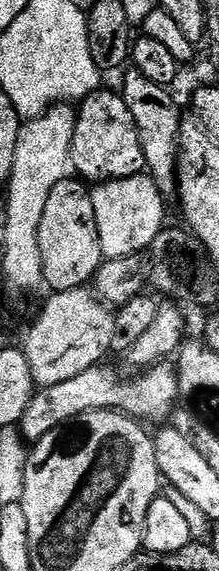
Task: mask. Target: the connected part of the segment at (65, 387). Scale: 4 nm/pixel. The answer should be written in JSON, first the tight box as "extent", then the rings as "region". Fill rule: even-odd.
{"extent":[19,365,179,441],"region":[[[98,365],[71,377],[71,381],[59,381],[59,385],[42,387],[29,402],[25,417],[19,424],[19,430],[26,440],[36,441],[47,437],[56,427],[69,423],[77,415],[88,411],[114,410],[132,415],[138,420],[165,419],[172,416],[178,406],[179,388],[177,373],[172,366],[158,365],[142,370],[134,379],[117,379],[117,375],[106,365]]]}

